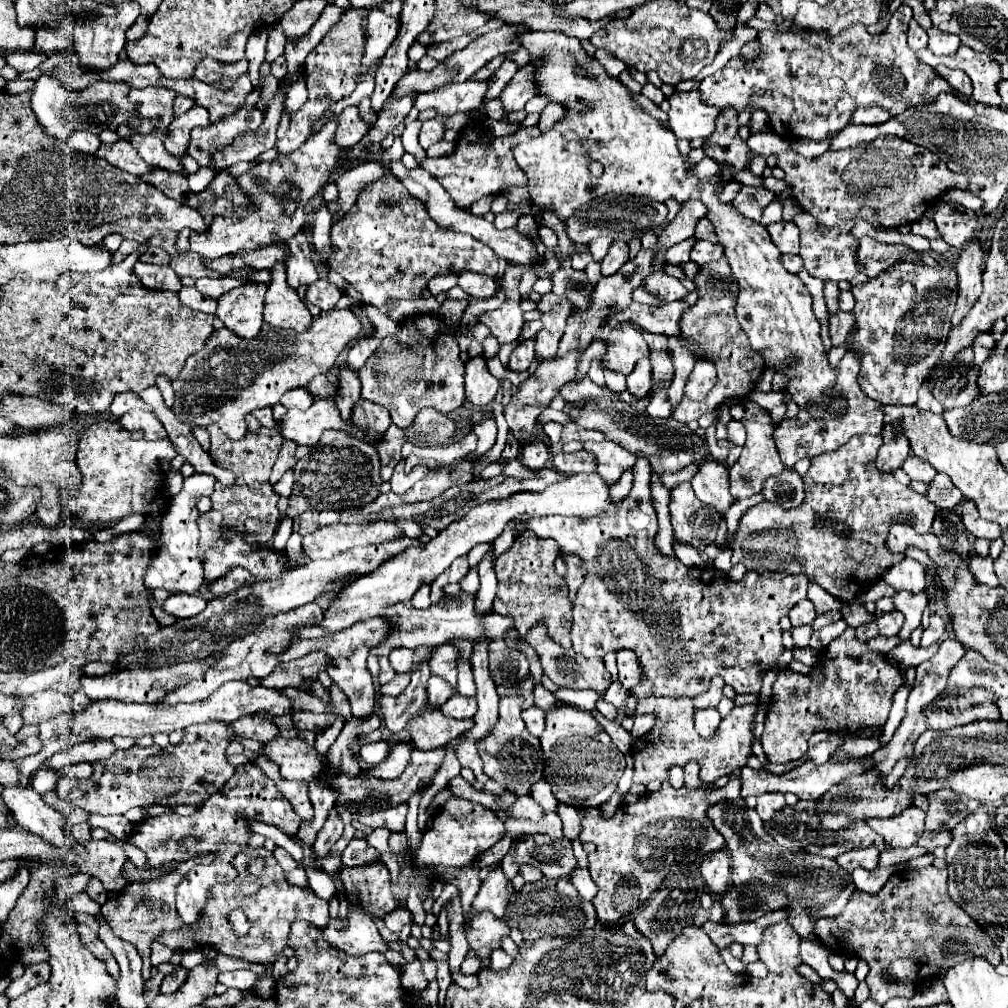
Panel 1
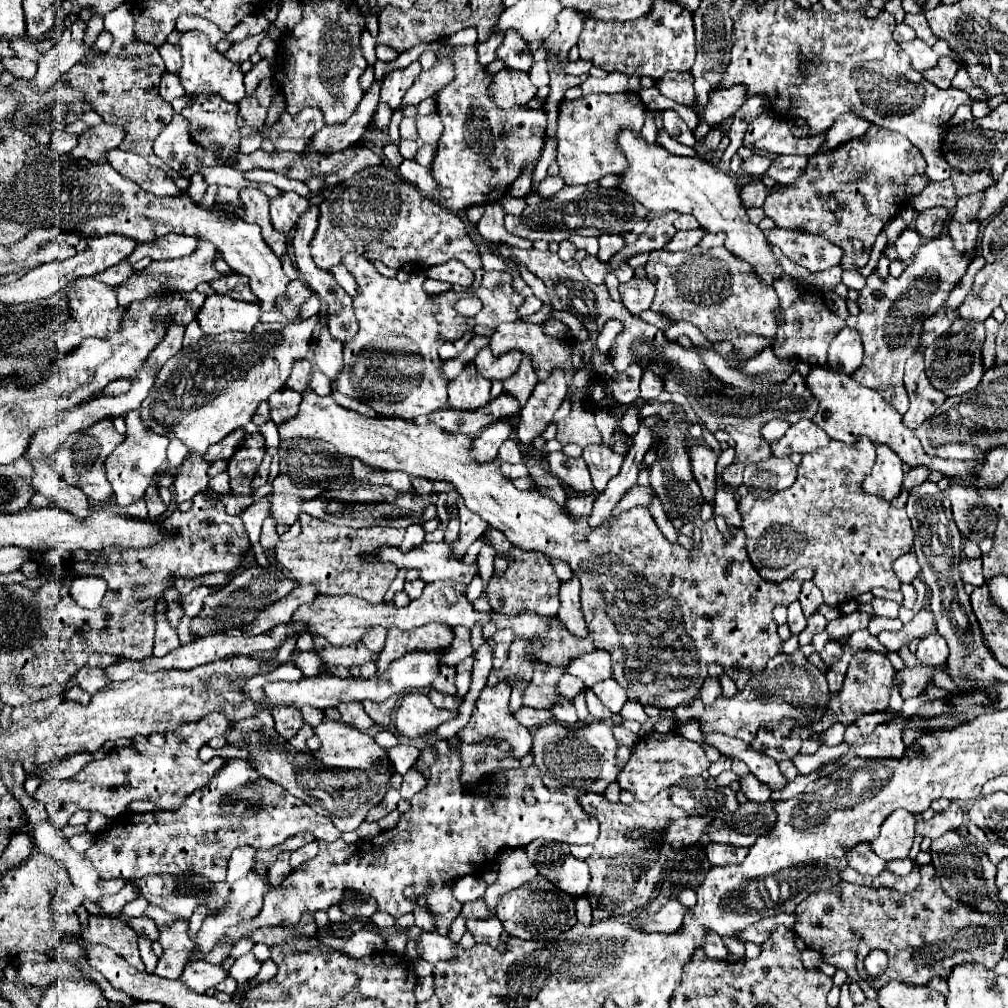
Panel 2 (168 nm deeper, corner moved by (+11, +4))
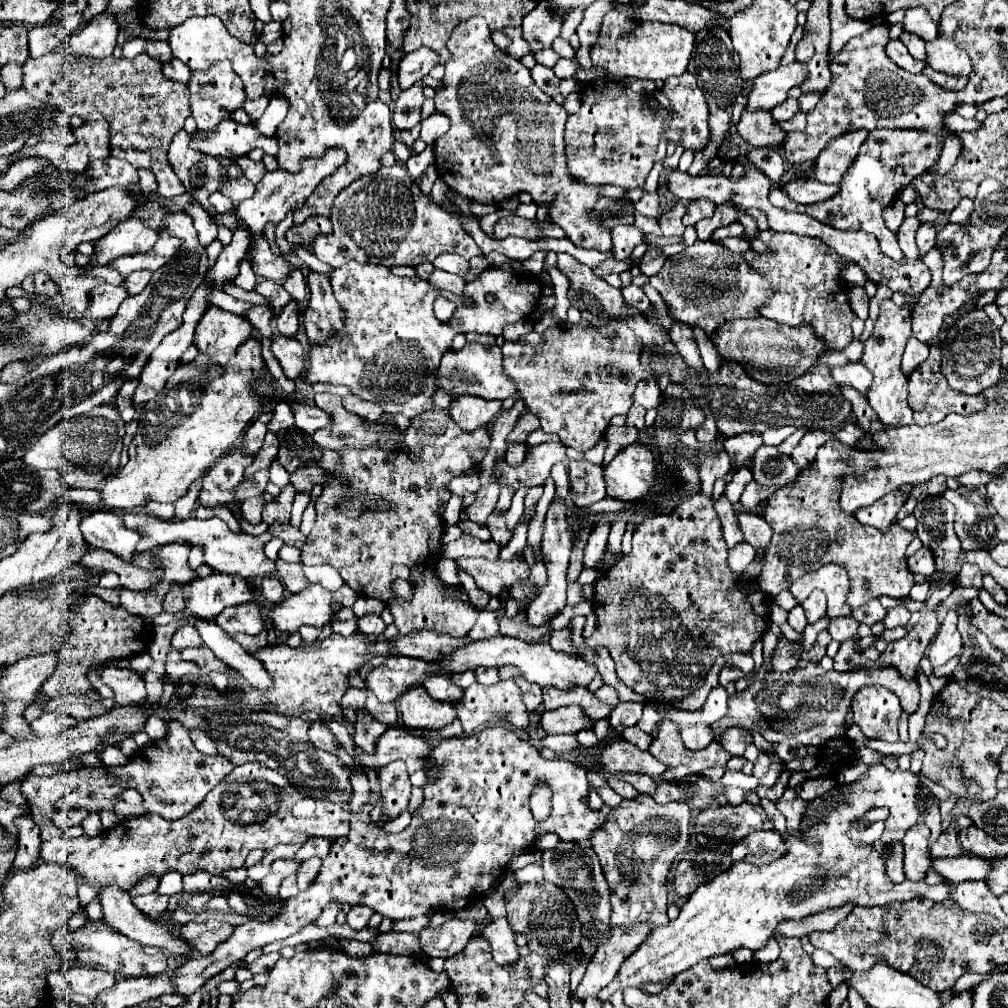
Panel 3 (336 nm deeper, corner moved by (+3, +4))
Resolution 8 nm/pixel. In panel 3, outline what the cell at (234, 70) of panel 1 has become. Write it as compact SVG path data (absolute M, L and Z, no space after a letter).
M149 41L145 47L145 53L163 63L169 63L173 59L173 53L171 53L171 47L167 41Z

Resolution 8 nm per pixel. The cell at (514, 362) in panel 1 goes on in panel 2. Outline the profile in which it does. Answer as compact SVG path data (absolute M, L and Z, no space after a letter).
M488 346L484 347L473 359L475 369L489 381L507 381L519 367L521 353L511 351L507 355L496 357Z

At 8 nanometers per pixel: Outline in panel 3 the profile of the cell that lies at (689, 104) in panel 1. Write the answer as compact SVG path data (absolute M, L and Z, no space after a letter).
M799 61L789 67L777 67L775 71L767 71L767 75L759 75L747 95L745 111L771 109L777 103L783 103L787 99L787 91L795 85L801 85L805 77L807 69Z

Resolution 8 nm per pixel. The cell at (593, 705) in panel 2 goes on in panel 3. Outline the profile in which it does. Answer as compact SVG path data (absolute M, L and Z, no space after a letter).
M603 685L601 689L597 689L597 691L595 691L595 697L597 697L601 703L607 703L607 705L611 705L611 707L615 707L615 705L619 703L615 689L611 689L611 687L607 687L607 685Z

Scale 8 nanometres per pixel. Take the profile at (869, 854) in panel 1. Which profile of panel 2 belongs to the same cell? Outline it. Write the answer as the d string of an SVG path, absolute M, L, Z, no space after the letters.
M861 843L861 845L853 847L851 853L849 853L849 861L851 861L849 865L851 865L855 871L859 871L859 873L863 873L863 875L871 875L871 877L877 877L877 875L885 869L885 861L879 859L879 857L869 849L867 843Z

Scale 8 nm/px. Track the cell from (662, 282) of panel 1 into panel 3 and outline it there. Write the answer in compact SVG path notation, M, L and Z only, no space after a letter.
M629 285L629 287L623 287L621 291L623 291L623 299L625 299L631 307L635 307L637 311L645 313L645 311L651 307L651 303L649 303L649 299L647 299L647 295L645 295L645 291L643 291L641 287Z

